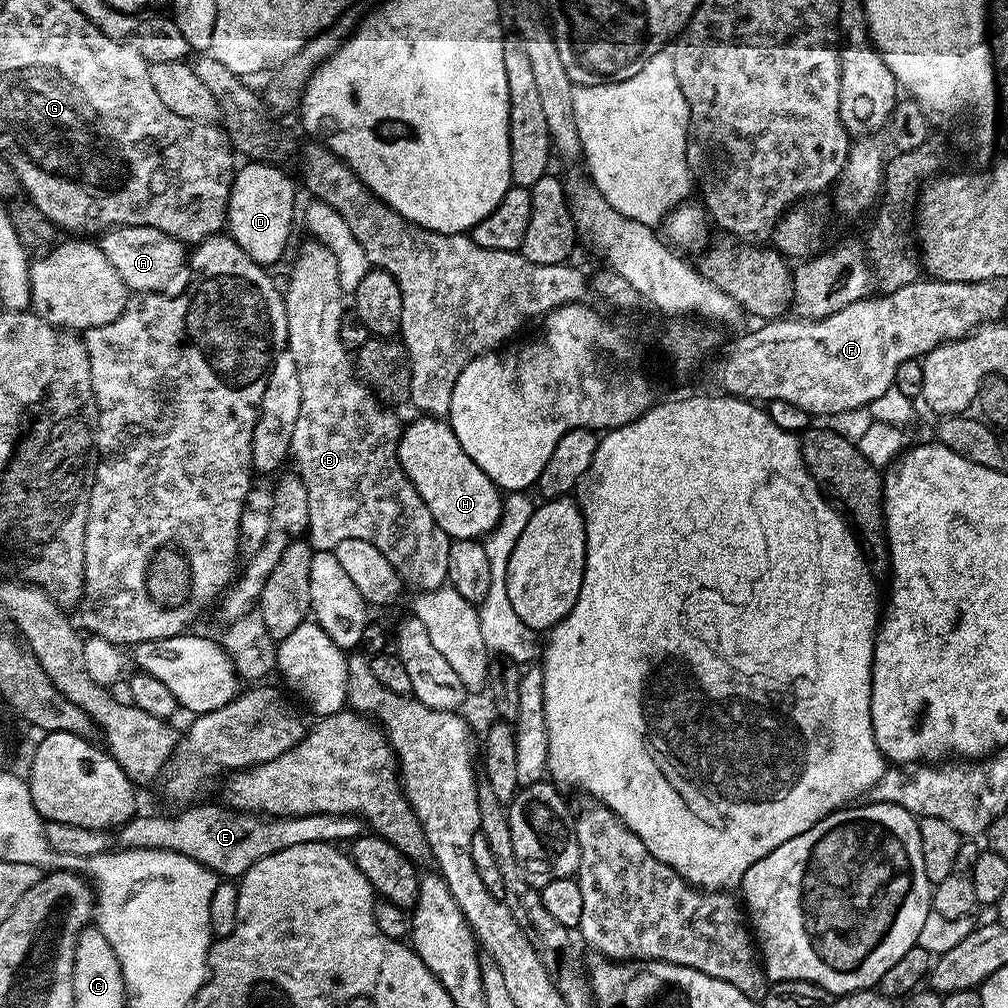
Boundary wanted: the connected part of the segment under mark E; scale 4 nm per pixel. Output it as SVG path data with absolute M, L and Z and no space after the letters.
M223 803L203 804L185 807L177 811L180 812L177 816L137 814L120 825L114 836L115 843L117 840L121 849L170 850L186 854L186 858L194 858L194 862L206 866L217 877L239 878L254 866L254 862L278 854L278 850L306 842L351 842L362 832L361 821L351 814L332 816L319 812L313 816L266 816L238 812Z

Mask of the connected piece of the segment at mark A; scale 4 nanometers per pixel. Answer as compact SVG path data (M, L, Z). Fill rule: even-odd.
M122 224L119 228L110 228L99 237L98 243L102 254L110 261L110 266L118 270L125 289L136 291L136 294L149 292L167 293L171 284L187 281L190 276L189 253L183 240L176 239L169 232L163 232L150 226Z

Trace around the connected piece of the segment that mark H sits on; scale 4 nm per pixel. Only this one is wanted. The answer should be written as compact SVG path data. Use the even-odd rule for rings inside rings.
M423 414L403 425L396 456L414 490L426 502L426 510L434 514L434 522L452 540L480 540L487 537L500 521L504 508L501 489L462 450L462 442L454 434L447 419Z

